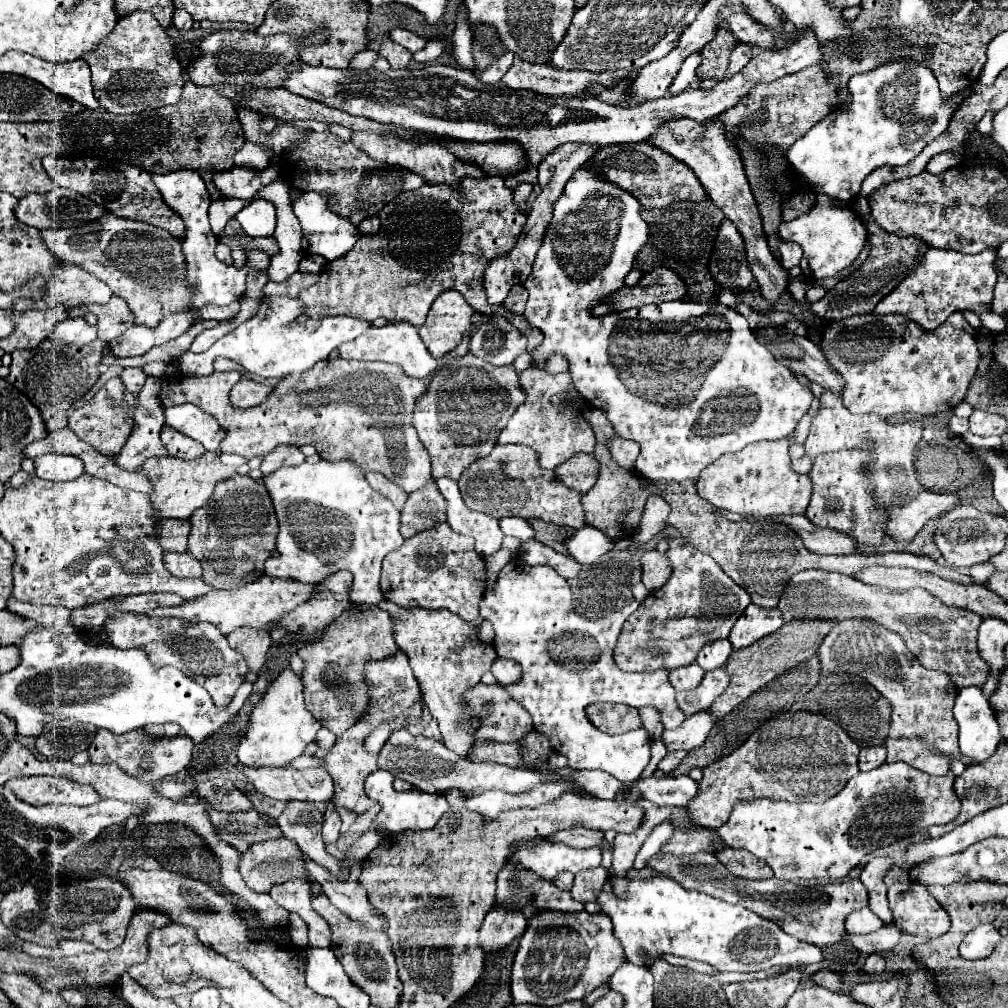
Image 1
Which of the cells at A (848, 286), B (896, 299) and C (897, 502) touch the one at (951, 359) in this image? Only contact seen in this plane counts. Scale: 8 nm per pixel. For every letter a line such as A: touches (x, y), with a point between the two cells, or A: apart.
A: touches (850, 317)
B: touches (914, 321)
C: touches (858, 413)

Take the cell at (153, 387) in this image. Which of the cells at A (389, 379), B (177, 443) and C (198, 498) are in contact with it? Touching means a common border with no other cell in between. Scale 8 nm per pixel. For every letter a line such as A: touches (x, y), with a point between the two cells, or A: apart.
A: touches (160, 391)
B: touches (162, 442)
C: touches (152, 457)

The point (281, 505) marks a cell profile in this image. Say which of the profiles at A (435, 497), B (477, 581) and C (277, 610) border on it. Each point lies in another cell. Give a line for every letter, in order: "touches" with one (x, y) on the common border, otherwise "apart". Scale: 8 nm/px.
A: touches (400, 525)
B: touches (380, 568)
C: touches (290, 579)

